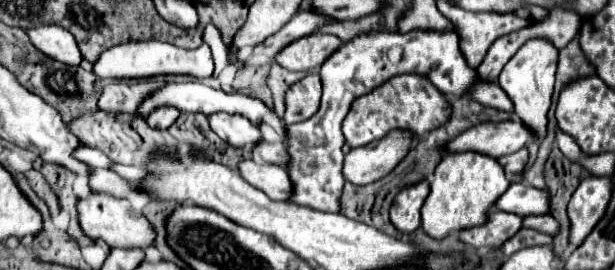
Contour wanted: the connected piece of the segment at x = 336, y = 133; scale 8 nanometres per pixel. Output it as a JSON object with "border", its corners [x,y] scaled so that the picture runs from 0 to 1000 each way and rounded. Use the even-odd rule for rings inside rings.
{"border":[[[670,111],[660,126],[611,119],[556,163],[553,185],[546,185],[546,200],[540,200],[520,252],[520,289],[527,319],[520,407],[507,437],[468,467],[468,637],[478,681],[475,748],[524,785],[553,778],[553,719],[559,689],[559,496],[553,481],[556,444],[579,363],[605,341],[611,319],[650,274],[686,274],[715,333],[735,341],[741,356],[758,348],[767,304],[777,296],[774,259],[767,259],[748,200],[745,126],[735,111]]]}

